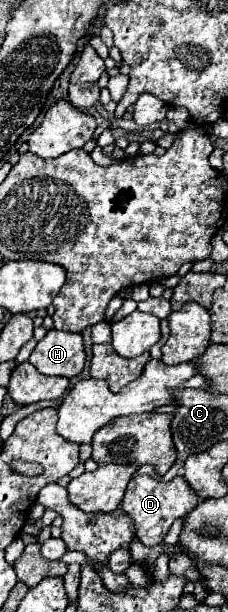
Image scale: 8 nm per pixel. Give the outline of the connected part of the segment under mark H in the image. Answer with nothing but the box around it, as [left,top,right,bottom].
[28,330,86,378]

